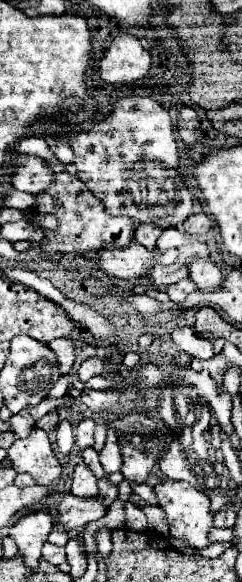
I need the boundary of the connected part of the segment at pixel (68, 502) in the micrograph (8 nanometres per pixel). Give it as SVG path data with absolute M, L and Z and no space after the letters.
M70 493L58 505L58 517L66 529L80 531L86 523L104 517L106 509L108 509L108 503L100 495L92 497L92 501L88 501L84 497L72 497L72 493Z

